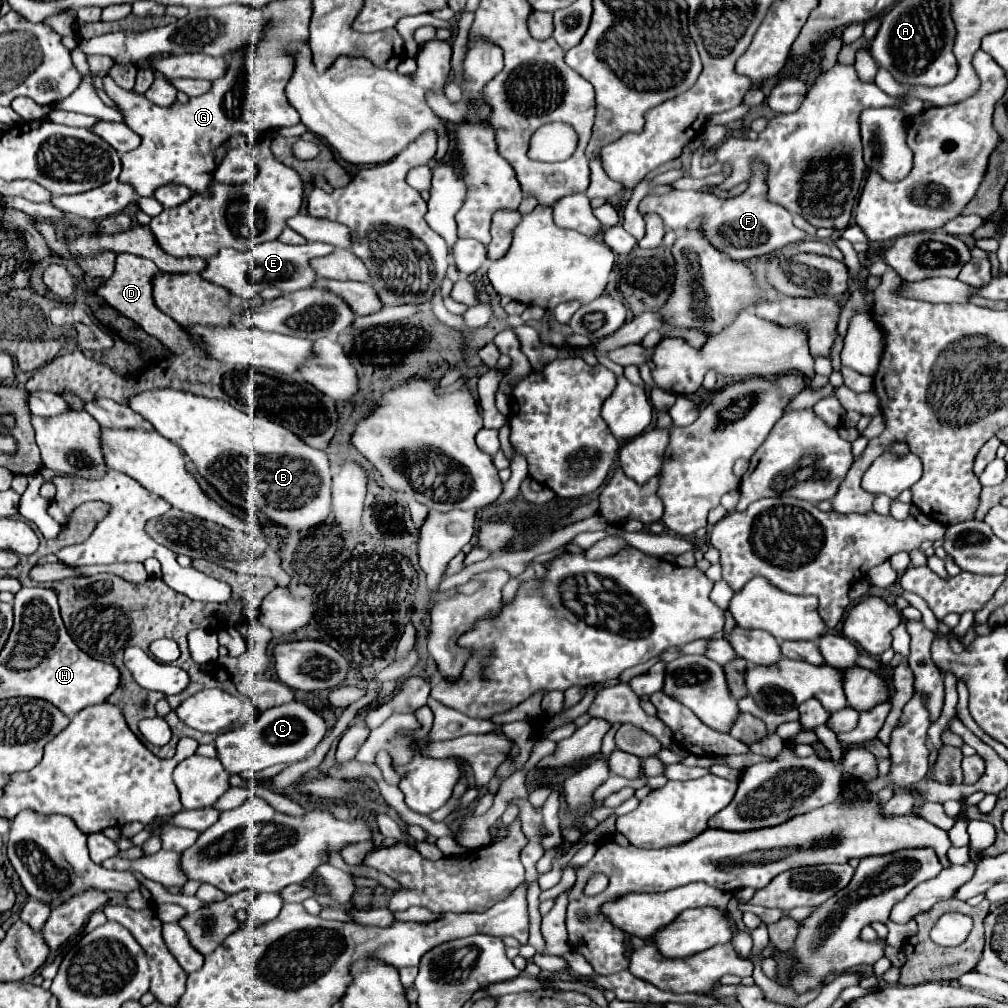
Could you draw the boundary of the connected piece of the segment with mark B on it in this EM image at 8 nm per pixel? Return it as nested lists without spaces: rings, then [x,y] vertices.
[[[177,389],[145,391],[129,399],[129,407],[141,413],[159,435],[179,445],[197,465],[199,473],[233,505],[249,507],[249,501],[261,507],[261,511],[275,523],[289,529],[309,529],[321,525],[331,511],[331,473],[325,451],[305,445],[289,429],[265,419],[243,413],[219,399],[205,399]]]

